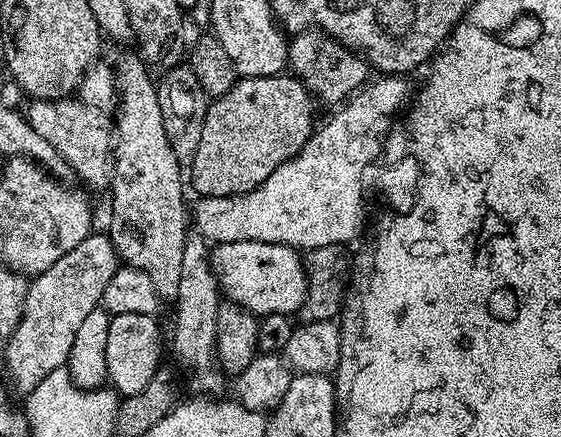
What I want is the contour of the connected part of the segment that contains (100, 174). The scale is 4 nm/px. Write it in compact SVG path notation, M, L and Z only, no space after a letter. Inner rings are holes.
M64 98L61 100L36 100L30 101L31 105L25 108L25 115L29 126L33 126L33 130L37 130L37 134L41 134L41 138L45 138L45 142L49 142L52 153L57 154L88 184L91 188L108 187L111 179L111 161L113 159L113 132L102 115L96 112L94 108L85 106L77 98Z

